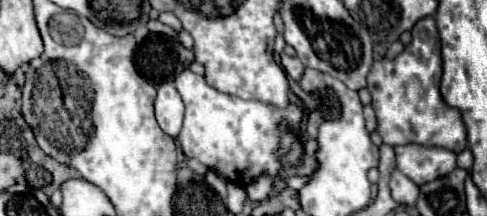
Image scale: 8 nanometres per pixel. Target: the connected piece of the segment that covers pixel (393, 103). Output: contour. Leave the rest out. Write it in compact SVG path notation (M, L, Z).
M433 16L421 18L413 26L411 30L413 40L405 46L405 50L399 56L395 56L393 60L381 58L373 62L367 76L367 88L373 96L373 110L377 114L377 132L383 138L383 144L389 146L421 144L427 148L439 146L459 154L467 146L465 124L461 120L461 112L449 108L439 94L443 60L441 60L439 32L435 20L431 18Z

